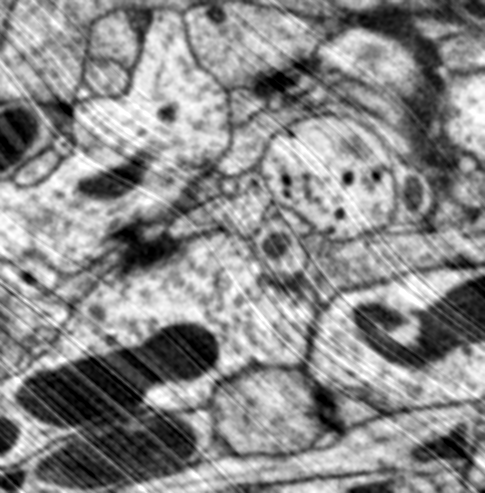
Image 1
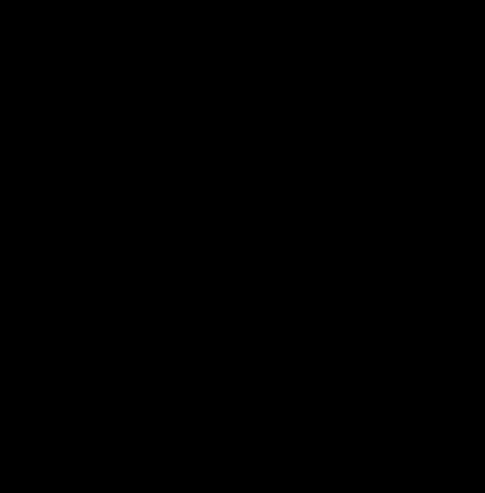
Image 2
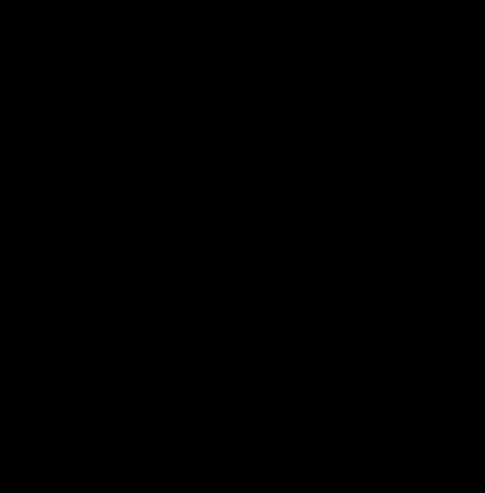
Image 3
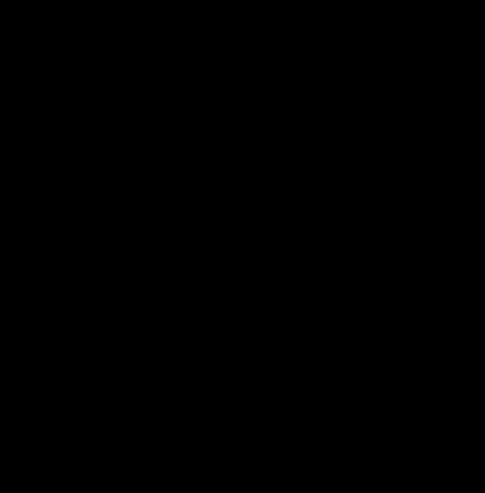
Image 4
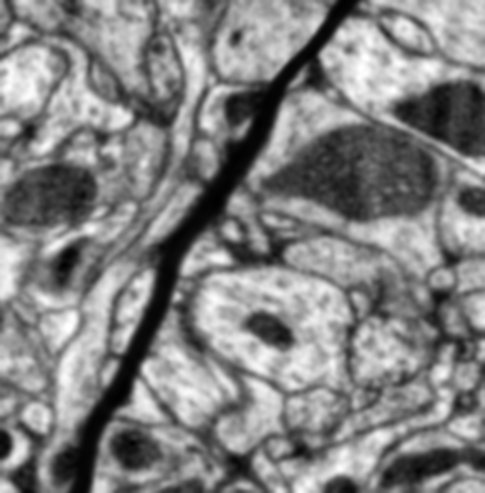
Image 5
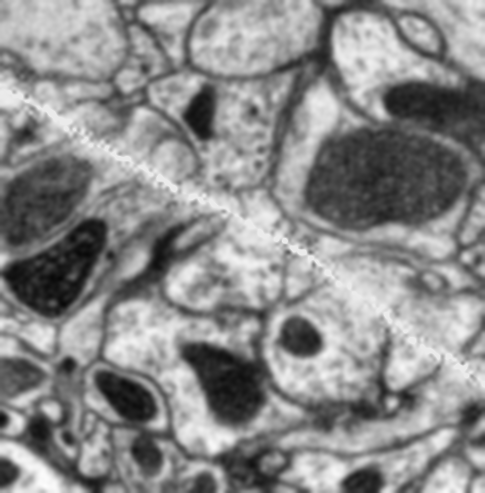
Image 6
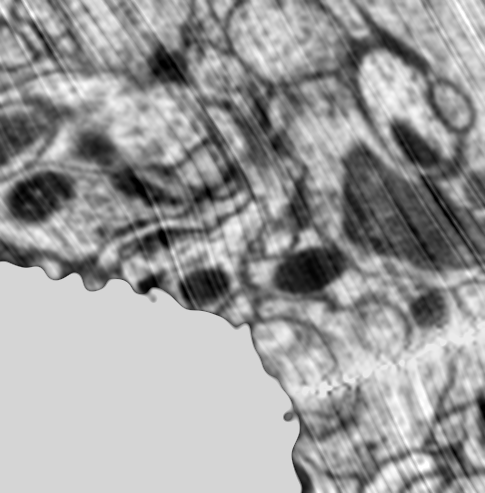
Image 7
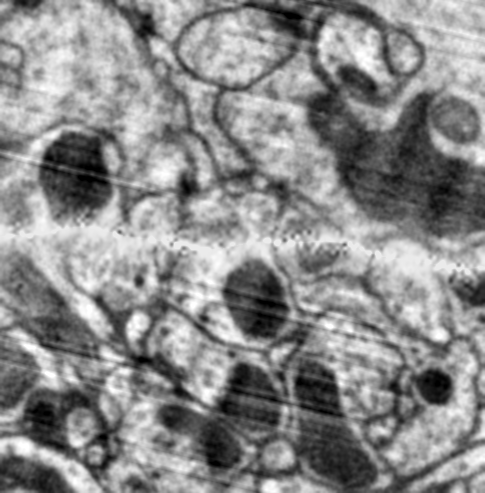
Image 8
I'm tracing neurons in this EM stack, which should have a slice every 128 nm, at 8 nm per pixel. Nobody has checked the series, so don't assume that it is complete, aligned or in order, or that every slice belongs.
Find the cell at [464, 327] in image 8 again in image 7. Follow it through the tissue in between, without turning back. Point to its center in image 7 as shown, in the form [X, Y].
[305, 272]

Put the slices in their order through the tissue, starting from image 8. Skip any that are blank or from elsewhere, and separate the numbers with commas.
8, 7, 6, 5, 1

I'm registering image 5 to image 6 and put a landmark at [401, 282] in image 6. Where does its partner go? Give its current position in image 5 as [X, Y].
[397, 283]

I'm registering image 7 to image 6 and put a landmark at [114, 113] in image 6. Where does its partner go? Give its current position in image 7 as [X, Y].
[149, 80]

